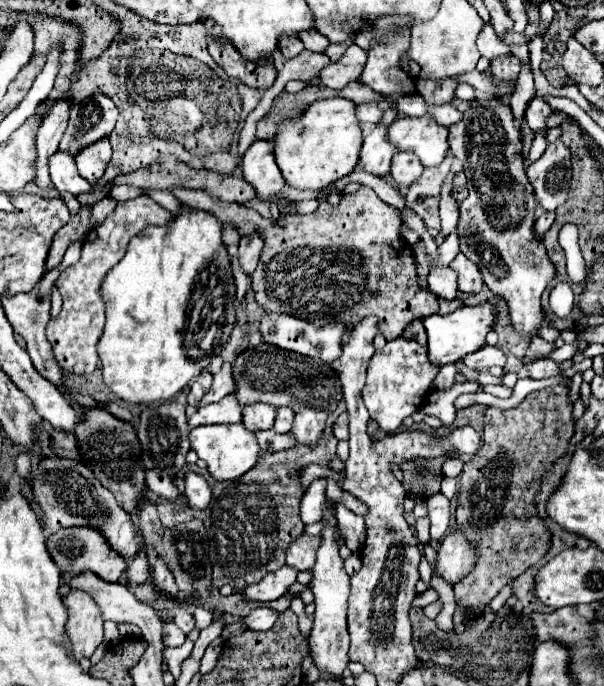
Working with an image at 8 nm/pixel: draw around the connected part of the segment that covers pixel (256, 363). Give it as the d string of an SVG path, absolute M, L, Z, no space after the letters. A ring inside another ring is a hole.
M262 342L252 350L242 352L240 356L246 356L246 362L234 366L236 390L232 394L244 406L242 410L244 428L248 428L250 432L270 430L276 418L276 408L272 406L290 406L296 414L296 422L290 432L296 438L296 446L314 446L316 442L320 442L328 414L332 414L338 402L342 400L338 374L320 360L306 358L298 352L274 348L272 344L266 342ZM262 394L266 394L266 400L260 400ZM254 402L264 402L264 404L254 404Z

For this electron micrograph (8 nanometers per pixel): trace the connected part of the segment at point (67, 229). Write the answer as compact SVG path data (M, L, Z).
M86 204L86 206L80 206L80 210L76 214L70 216L68 224L62 226L54 240L52 240L52 248L50 248L50 254L48 254L48 270L54 268L54 264L58 264L66 252L66 248L76 242L76 240L84 240L86 234L90 232L90 210L92 210L92 204Z

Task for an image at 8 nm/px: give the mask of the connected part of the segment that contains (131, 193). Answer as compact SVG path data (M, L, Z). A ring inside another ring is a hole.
M117 185L109 193L109 197L118 201L126 201L146 195L143 189L130 185Z

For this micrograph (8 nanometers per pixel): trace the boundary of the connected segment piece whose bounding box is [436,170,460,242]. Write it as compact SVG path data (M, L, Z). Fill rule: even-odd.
M450 170L450 174L444 180L442 186L442 200L440 200L440 220L442 220L442 232L438 234L438 242L444 242L444 238L456 230L458 220L460 220L460 212L458 212L458 202L452 198L452 180L454 180L454 172Z

